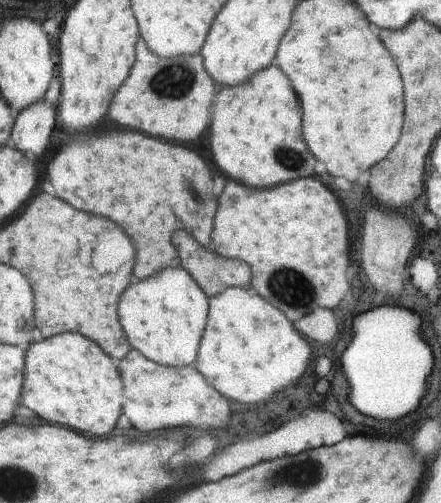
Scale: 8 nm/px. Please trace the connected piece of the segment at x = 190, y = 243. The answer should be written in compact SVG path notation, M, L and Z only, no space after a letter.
M175 232L175 236L171 236L171 242L178 252L180 266L188 271L209 299L222 293L227 287L250 287L252 269L244 260L225 258L212 248L201 246L189 232Z

